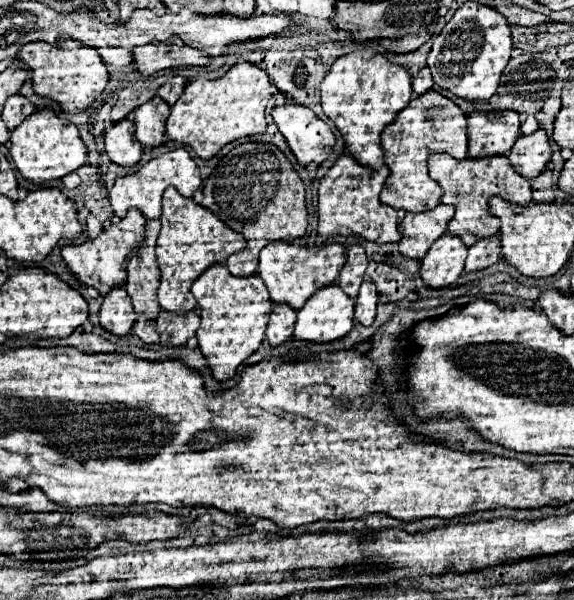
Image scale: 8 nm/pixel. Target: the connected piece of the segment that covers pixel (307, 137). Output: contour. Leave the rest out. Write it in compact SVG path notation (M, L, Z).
M283 104L275 106L271 116L301 166L307 166L309 162L321 164L329 158L335 136L313 110L299 104Z

